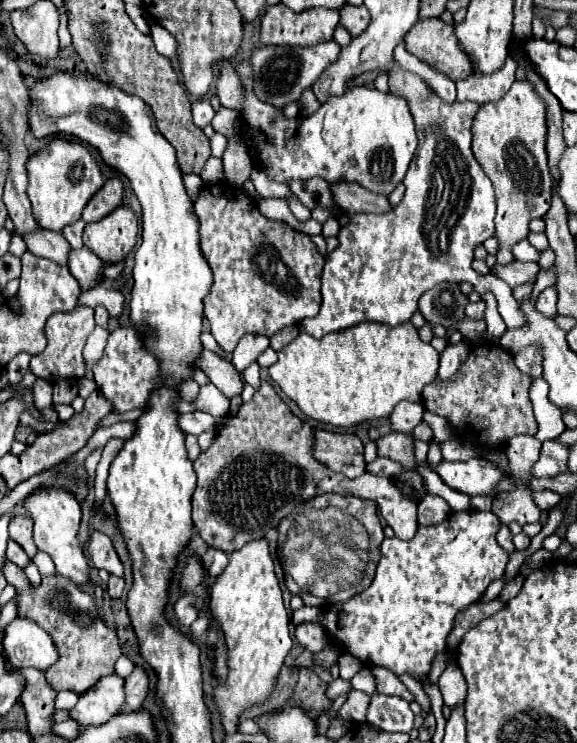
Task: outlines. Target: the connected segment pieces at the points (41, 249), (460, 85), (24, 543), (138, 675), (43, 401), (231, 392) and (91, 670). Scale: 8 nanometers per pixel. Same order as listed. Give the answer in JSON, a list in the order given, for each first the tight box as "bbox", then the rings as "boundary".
[{"bbox":[24,230,72,266],"boundary":[[[42,230],[36,234],[24,236],[24,242],[28,244],[28,250],[32,254],[54,260],[62,266],[66,266],[66,262],[68,262],[68,250],[72,250],[62,234],[56,234],[50,230]]]},{"bbox":[456,58,518,104],"boundary":[[[508,58],[506,64],[494,72],[494,74],[472,74],[464,80],[456,82],[458,102],[472,100],[478,104],[492,102],[492,98],[502,98],[515,81],[515,73],[518,64],[514,58]]]},{"bbox":[10,516,38,558],"boundary":[[[30,516],[10,520],[10,538],[16,540],[30,558],[34,558],[34,554],[38,552],[32,542],[32,518]]]},{"bbox":[124,666,150,710],"boundary":[[[140,666],[134,668],[134,672],[126,680],[126,704],[124,710],[140,710],[150,688],[150,678],[148,672]]]},{"bbox":[34,378,50,410],"boundary":[[[38,378],[38,380],[34,382],[34,402],[36,402],[36,408],[38,408],[38,410],[48,408],[48,394],[50,394],[48,384],[46,384],[42,378]]]},{"bbox":[196,350,242,398],"boundary":[[[204,350],[200,360],[196,362],[196,366],[200,370],[206,372],[206,376],[210,378],[210,382],[226,396],[226,398],[234,398],[242,394],[242,378],[240,372],[232,366],[232,362],[220,358],[216,352]]]},{"bbox":[2,558,122,694],"boundary":[[[8,558],[4,560],[2,572],[8,580],[8,584],[16,586],[16,592],[20,594],[18,598],[18,616],[32,618],[40,628],[44,628],[52,640],[54,646],[58,648],[58,662],[44,670],[46,680],[54,690],[72,690],[78,694],[84,694],[90,690],[102,676],[108,676],[114,672],[116,660],[122,656],[120,644],[116,630],[108,628],[102,618],[98,616],[94,598],[86,594],[84,590],[76,588],[70,580],[64,576],[56,574],[50,578],[42,578],[40,588],[30,588],[28,578],[24,576],[24,570],[10,562]]]}]

